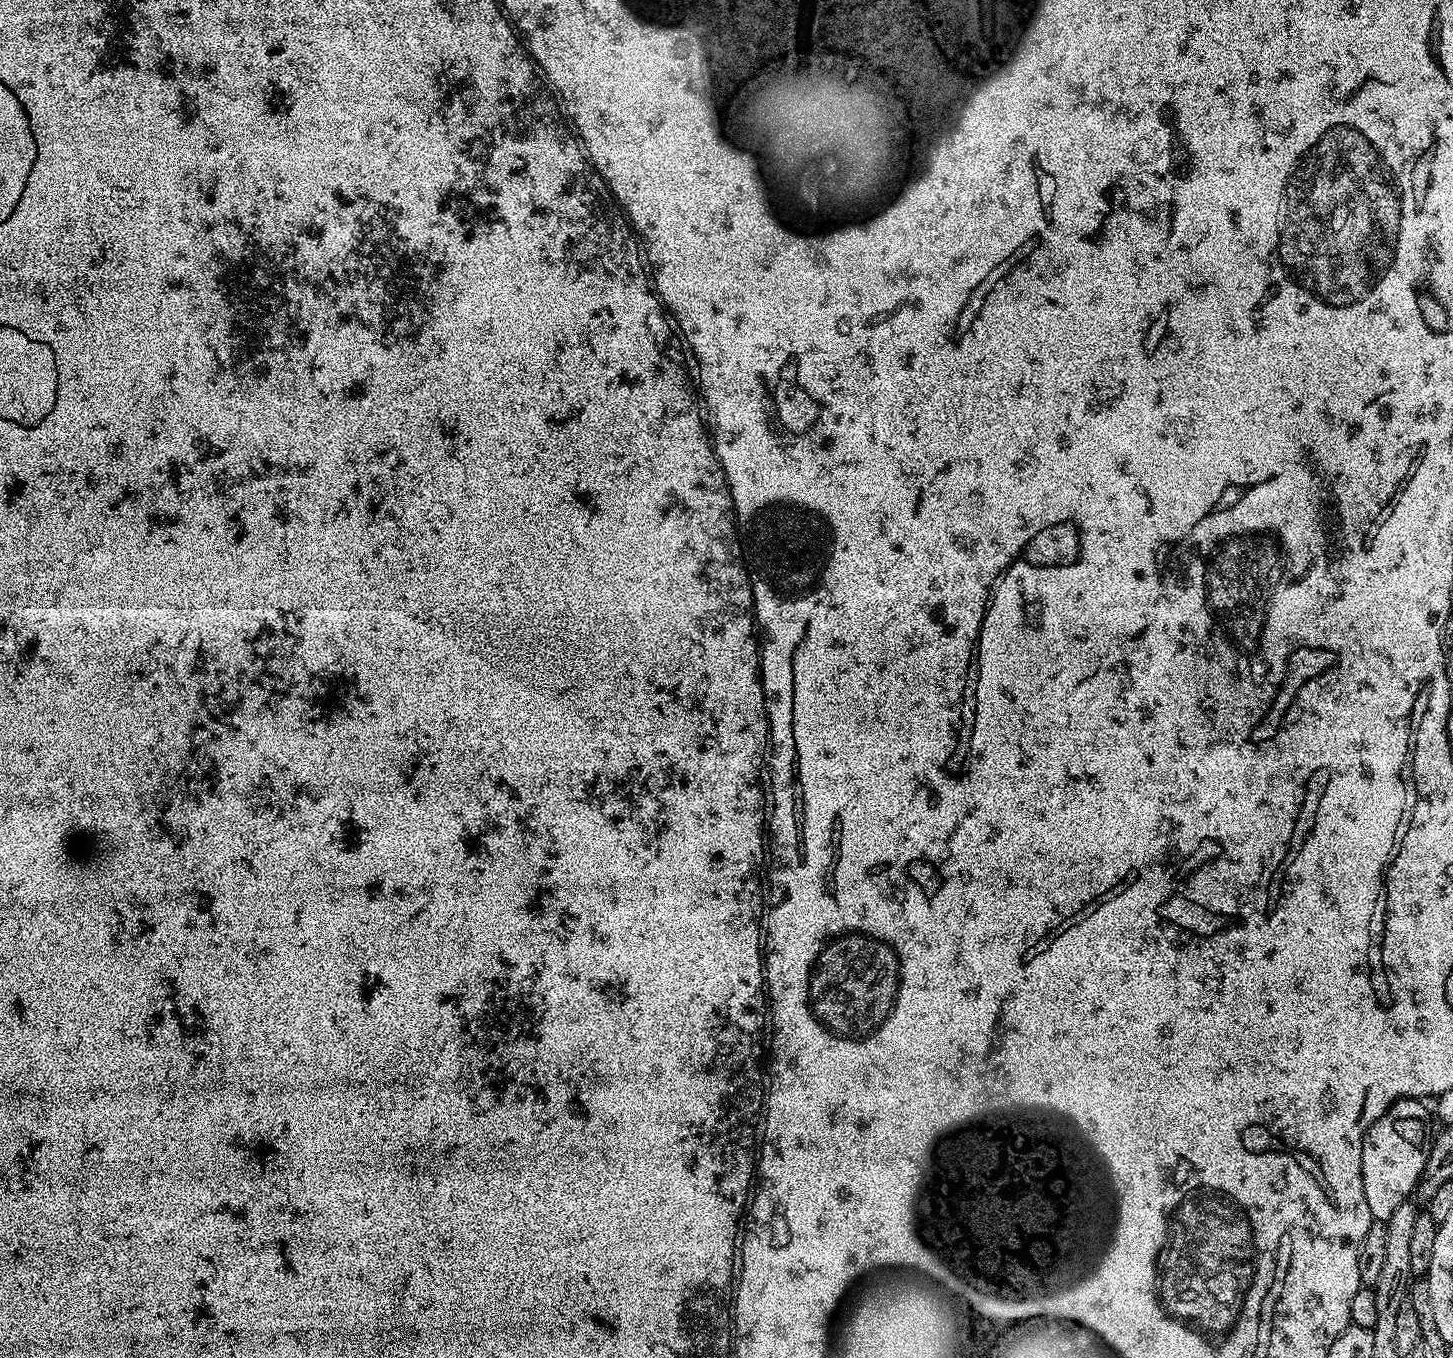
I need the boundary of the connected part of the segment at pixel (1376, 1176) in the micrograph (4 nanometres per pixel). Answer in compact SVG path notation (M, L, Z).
M1423 1099L1394 1102L1364 1135L1362 1190L1366 1190L1366 1206L1370 1206L1373 1221L1387 1222L1390 1214L1406 1203L1420 1183L1428 1157L1426 1145L1430 1140L1430 1131L1424 1125L1430 1108L1424 1104L1427 1103Z

